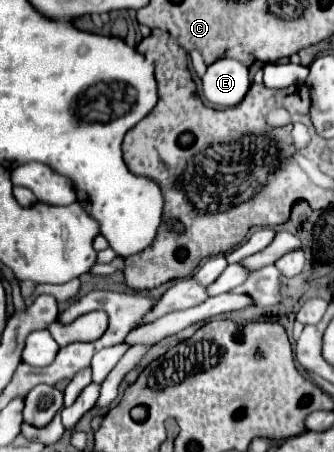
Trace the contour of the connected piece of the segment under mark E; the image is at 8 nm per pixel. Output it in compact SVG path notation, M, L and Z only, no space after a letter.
M220 59L202 77L202 93L214 107L238 105L250 87L248 67L234 59Z

